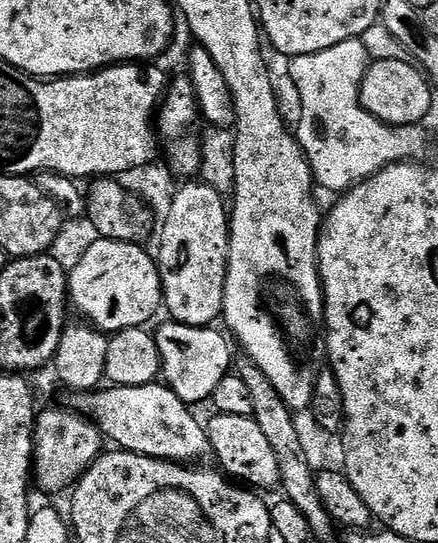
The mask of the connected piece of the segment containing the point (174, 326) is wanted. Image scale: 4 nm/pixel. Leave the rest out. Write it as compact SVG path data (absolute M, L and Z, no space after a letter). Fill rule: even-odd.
M167 319L160 329L154 330L155 342L163 360L162 376L166 384L186 405L198 406L198 401L214 398L217 383L232 372L231 345L226 336L218 333L218 328L201 325L182 325L174 319Z

